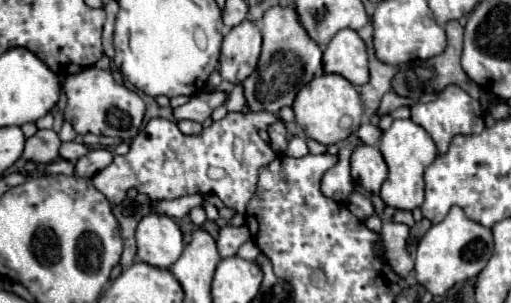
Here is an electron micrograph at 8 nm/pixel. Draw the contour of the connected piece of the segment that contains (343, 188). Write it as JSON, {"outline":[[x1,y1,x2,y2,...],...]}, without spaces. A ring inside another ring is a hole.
{"outline":[[350,135,346,145,338,151,338,163,326,171,322,177,322,193,326,197,334,197,334,201,346,201,354,193,354,183,350,177,350,155,362,141,356,135]]}

